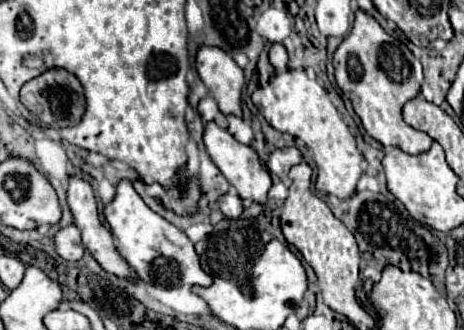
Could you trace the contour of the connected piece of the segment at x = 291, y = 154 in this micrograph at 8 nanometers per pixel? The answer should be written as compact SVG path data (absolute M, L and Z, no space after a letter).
M284 147L284 149L276 149L274 153L270 153L270 157L268 157L268 161L266 161L266 167L268 167L268 171L270 173L274 173L282 183L290 183L290 179L288 179L288 171L290 171L290 167L294 167L294 165L298 165L298 163L302 163L302 153L300 153L300 149L298 147Z

